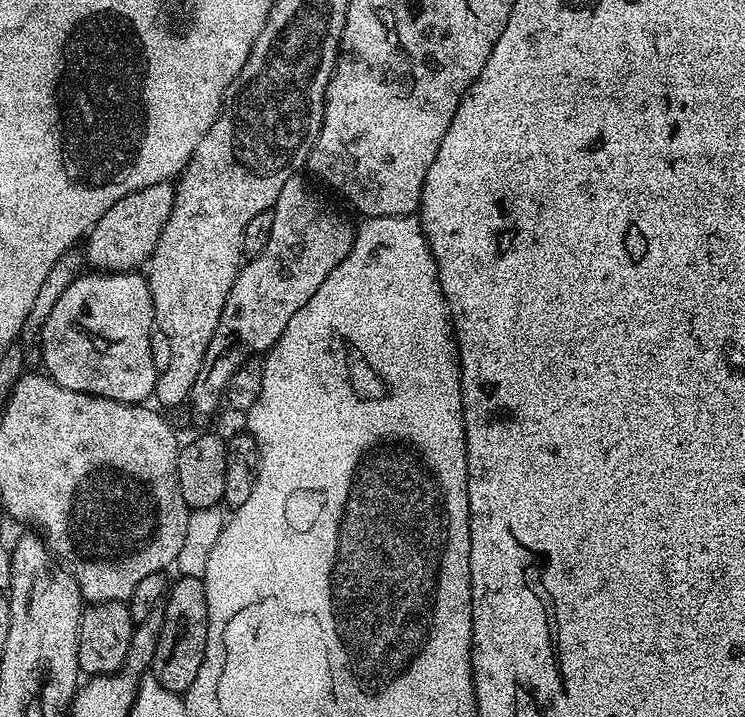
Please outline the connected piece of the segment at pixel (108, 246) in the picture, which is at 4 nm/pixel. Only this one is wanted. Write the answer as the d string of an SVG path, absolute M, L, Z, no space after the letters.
M171 183L146 186L142 190L134 190L134 194L126 194L98 218L86 237L86 264L89 269L98 272L134 272L143 269L149 263L158 246L158 238L162 238L162 230L174 210L176 189Z

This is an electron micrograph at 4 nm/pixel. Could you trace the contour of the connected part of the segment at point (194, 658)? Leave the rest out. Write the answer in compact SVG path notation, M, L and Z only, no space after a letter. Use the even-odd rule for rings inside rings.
M180 576L173 579L162 611L162 630L158 646L154 650L150 674L162 686L166 686L166 690L183 694L187 692L190 682L194 682L194 674L198 674L198 666L202 666L206 650L208 611L203 579L198 576Z

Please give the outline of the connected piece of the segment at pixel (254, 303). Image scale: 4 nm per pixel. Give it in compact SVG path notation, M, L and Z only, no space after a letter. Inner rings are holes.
M292 176L282 186L282 194L278 194L278 202L272 209L274 230L270 230L266 250L251 257L234 278L234 286L230 286L214 338L206 346L202 370L194 378L190 405L200 416L210 415L222 404L230 378L247 360L266 354L276 345L276 340L282 338L282 330L286 330L286 322L314 298L314 290L326 282L330 270L350 254L353 225L348 225L334 209L327 208L323 198L302 177Z

